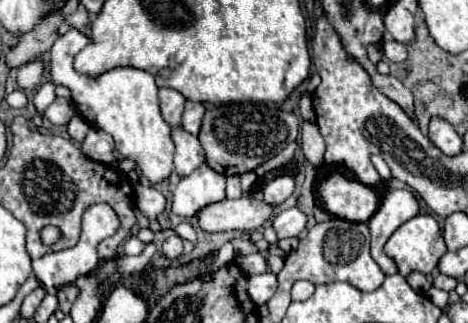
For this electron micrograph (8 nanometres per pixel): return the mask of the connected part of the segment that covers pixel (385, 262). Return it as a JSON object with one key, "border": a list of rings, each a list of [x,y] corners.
{"border":[[[393,190],[383,198],[381,206],[369,220],[371,256],[387,276],[397,274],[397,266],[391,258],[385,256],[383,246],[403,222],[407,222],[417,214],[419,214],[419,204],[415,196],[409,190]]]}

